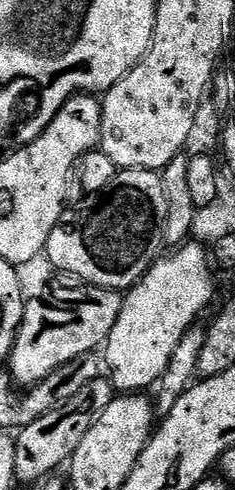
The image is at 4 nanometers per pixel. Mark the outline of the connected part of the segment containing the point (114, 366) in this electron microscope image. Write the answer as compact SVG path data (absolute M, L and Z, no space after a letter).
M190 241L169 253L146 270L146 274L125 292L120 317L106 338L104 363L110 366L108 378L122 393L142 393L162 378L180 337L199 322L198 314L214 295L214 275L210 272L212 255L201 242Z

